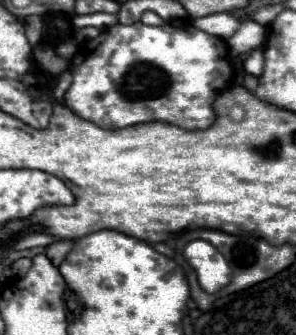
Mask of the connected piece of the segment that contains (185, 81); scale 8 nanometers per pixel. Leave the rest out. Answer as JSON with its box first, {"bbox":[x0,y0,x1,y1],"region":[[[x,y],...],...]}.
{"bbox":[65,20,233,130],"region":[[[175,20],[175,24],[165,26],[147,26],[143,22],[131,26],[115,24],[87,42],[79,56],[81,62],[71,62],[73,84],[65,92],[65,104],[99,128],[127,128],[143,122],[169,122],[185,130],[209,128],[215,120],[211,110],[213,100],[223,86],[229,88],[233,78],[225,40],[197,30],[189,20]]]}

